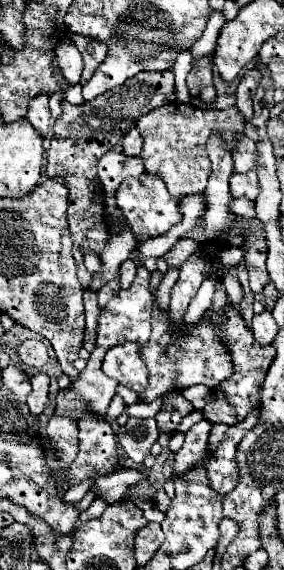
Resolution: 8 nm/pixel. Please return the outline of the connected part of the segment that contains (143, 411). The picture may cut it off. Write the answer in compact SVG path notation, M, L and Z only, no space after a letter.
M165 395L153 399L151 403L133 403L133 405L129 405L127 411L133 417L155 417L157 411L159 411L159 407L163 405L163 399L165 399Z

